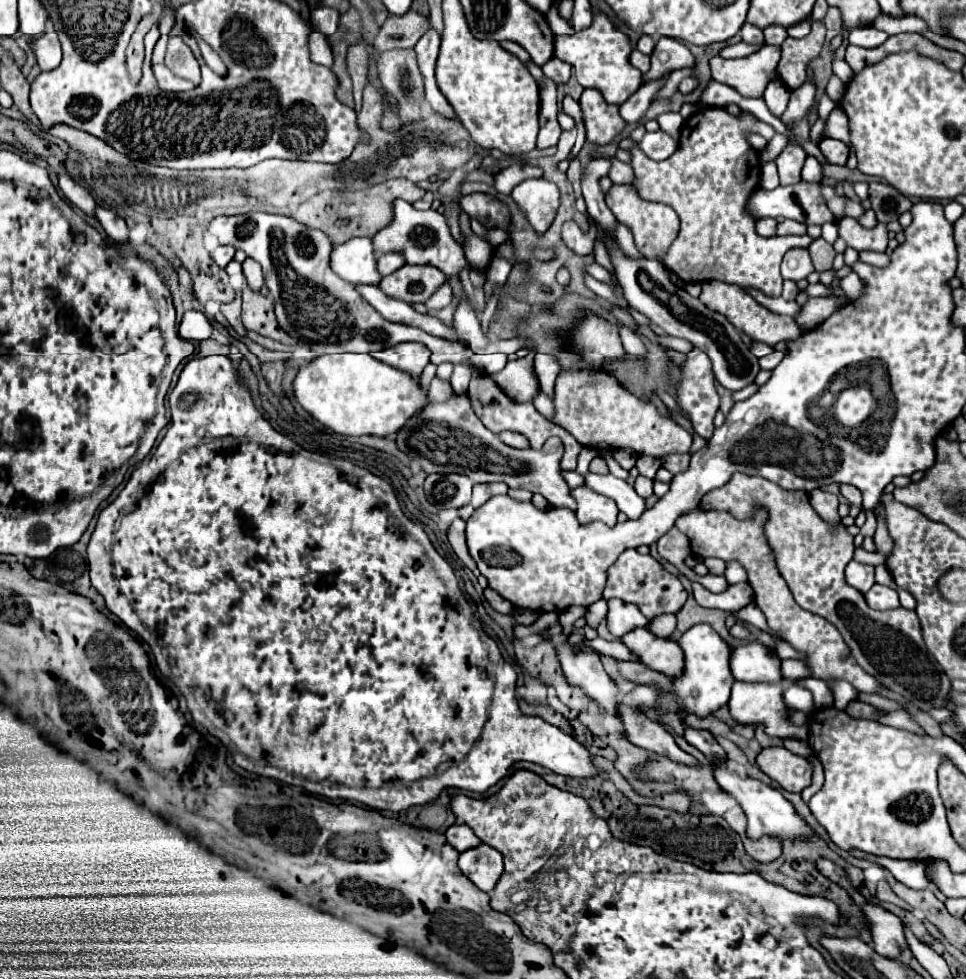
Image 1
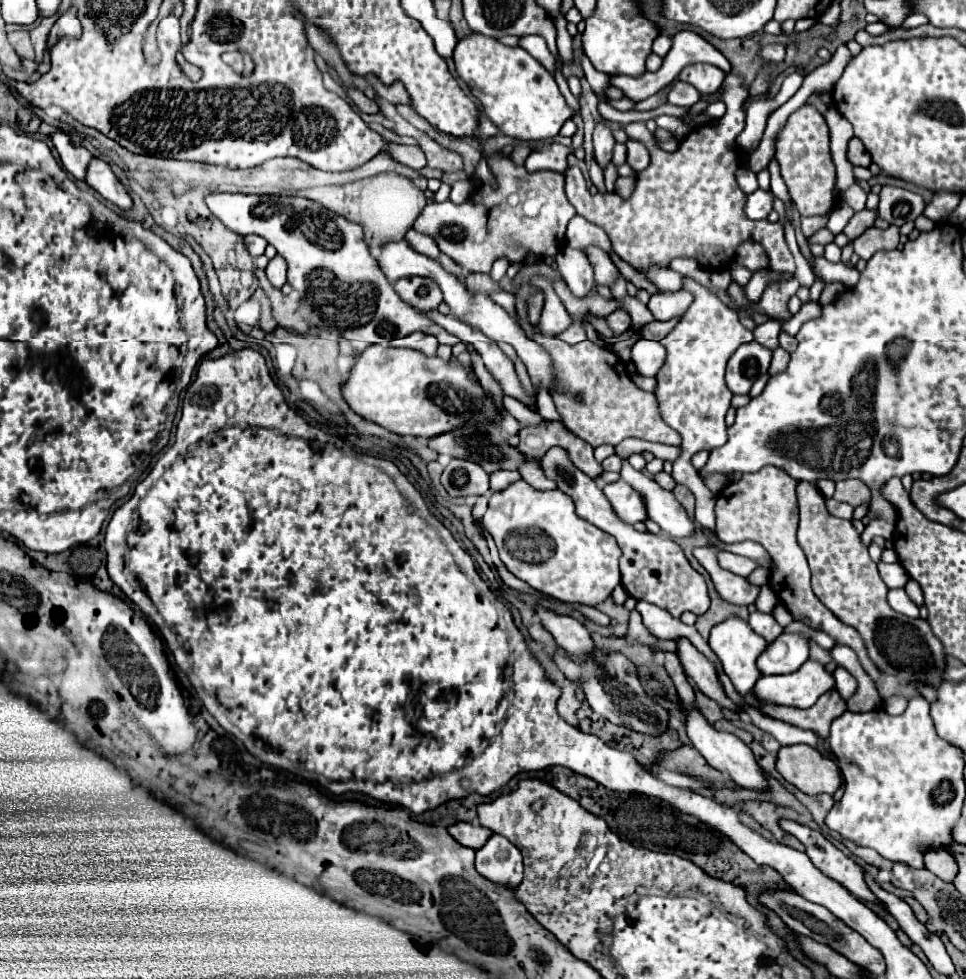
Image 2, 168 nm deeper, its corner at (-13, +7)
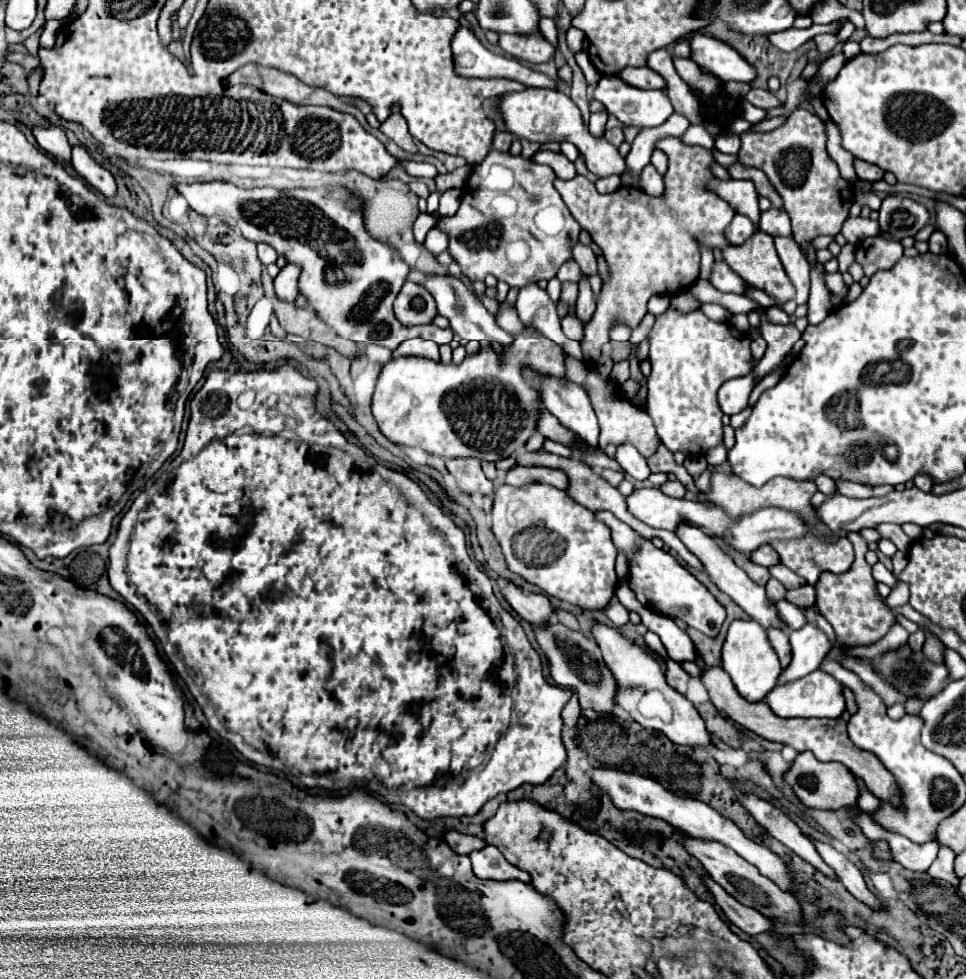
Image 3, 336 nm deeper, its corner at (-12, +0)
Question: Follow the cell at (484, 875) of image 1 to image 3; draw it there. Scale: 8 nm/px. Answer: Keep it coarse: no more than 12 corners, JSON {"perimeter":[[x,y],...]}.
{"perimeter":[[497,847],[473,851],[479,879],[517,879],[529,883],[527,871],[511,865]]}

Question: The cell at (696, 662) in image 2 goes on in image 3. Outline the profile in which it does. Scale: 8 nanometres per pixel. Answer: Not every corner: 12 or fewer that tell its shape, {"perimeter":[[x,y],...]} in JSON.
{"perimeter":[[721,667],[701,683],[719,713],[767,741],[843,763],[881,801],[893,775],[847,737],[843,719],[781,719],[745,701]]}

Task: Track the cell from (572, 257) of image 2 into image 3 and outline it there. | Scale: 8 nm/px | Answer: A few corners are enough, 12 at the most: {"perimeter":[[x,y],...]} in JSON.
{"perimeter":[[589,277],[579,279],[577,317],[589,321],[595,311],[595,295]]}

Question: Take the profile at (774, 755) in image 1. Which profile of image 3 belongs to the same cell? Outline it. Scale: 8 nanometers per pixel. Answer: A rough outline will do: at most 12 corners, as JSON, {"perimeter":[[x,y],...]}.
{"perimeter":[[811,751],[795,757],[783,781],[811,809],[855,805],[855,777]]}

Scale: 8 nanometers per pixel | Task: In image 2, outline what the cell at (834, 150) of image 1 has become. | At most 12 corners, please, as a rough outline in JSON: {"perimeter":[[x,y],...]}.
{"perimeter":[[858,138],[848,142],[848,160],[854,166],[872,164],[870,154]]}

